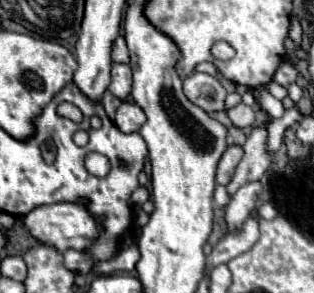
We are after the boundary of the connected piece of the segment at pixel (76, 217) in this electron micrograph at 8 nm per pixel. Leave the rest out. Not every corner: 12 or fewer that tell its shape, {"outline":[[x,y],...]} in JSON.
{"outline":[[77,203],[41,205],[19,217],[33,239],[85,251],[99,235]]}

